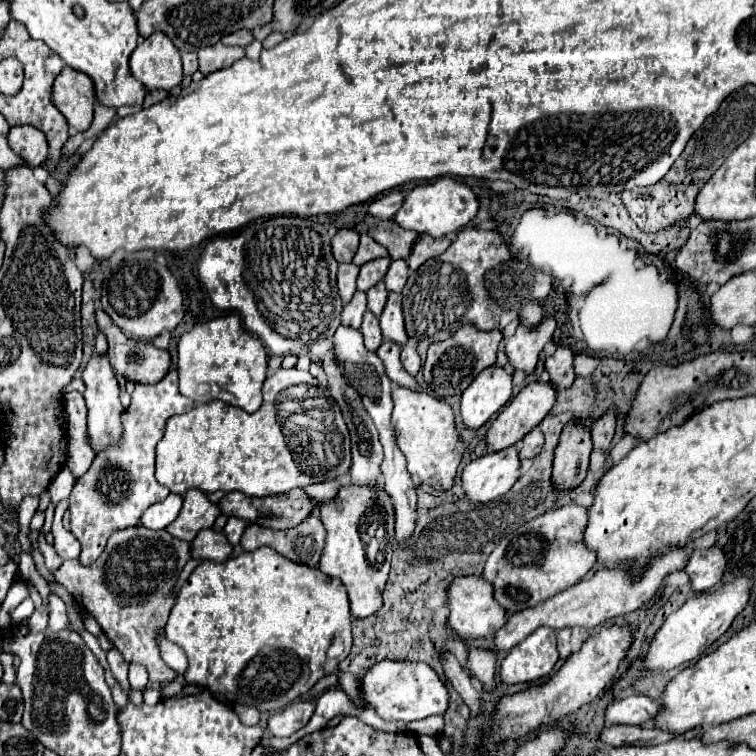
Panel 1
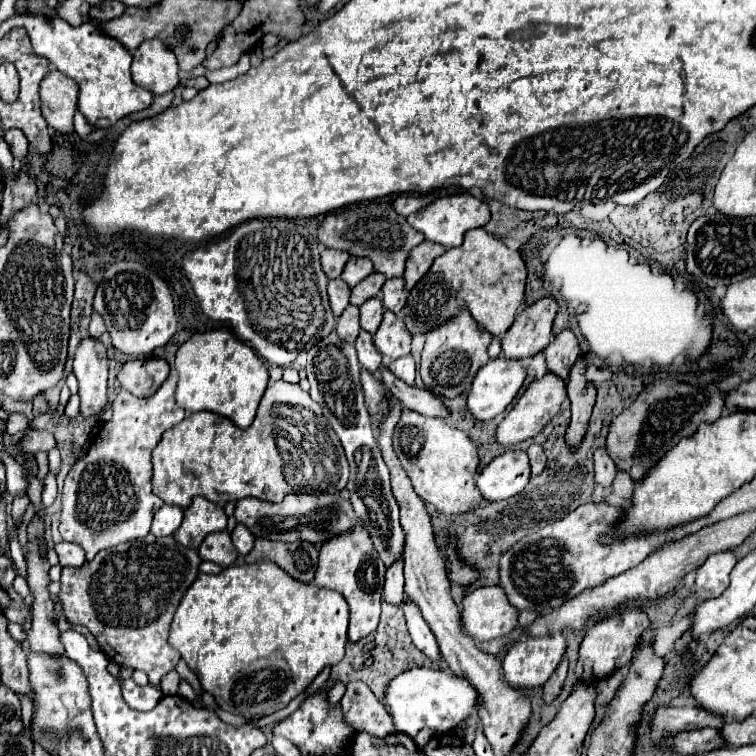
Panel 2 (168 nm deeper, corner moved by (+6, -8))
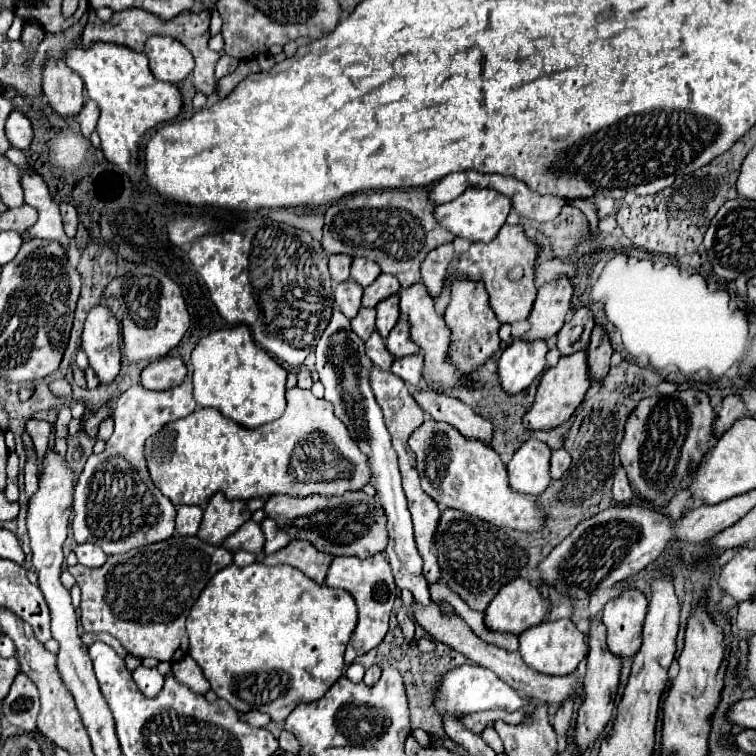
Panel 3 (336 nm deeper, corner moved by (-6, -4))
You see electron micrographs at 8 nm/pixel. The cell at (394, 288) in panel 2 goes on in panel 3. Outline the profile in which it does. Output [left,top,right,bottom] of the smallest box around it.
[398,282,464,388]

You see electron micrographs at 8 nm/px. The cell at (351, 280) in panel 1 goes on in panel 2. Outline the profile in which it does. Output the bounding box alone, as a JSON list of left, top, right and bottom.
[328,278,350,318]

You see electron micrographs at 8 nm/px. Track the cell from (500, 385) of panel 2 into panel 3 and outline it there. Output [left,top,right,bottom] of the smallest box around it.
[498,340,548,394]

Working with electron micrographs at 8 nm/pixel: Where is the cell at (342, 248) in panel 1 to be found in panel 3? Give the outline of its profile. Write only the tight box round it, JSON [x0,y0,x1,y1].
[330,254,352,282]

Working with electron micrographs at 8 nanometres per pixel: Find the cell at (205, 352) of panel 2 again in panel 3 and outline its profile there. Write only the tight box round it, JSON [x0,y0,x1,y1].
[190,324,288,428]

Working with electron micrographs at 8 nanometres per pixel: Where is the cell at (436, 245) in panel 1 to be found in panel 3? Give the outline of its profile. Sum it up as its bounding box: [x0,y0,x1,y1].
[420,242,454,298]

